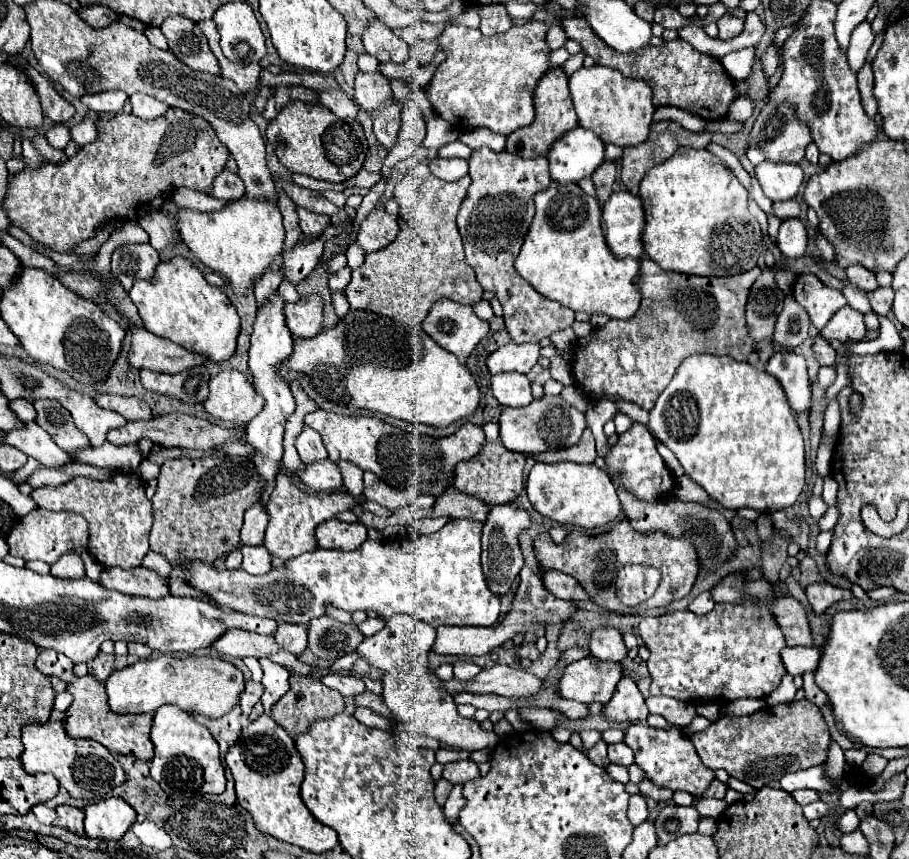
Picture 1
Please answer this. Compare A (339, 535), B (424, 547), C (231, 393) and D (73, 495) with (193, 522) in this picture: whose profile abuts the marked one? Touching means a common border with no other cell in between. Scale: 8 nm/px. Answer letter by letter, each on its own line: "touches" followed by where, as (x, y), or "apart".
A: apart
B: touches (194, 560)
C: apart
D: touches (151, 525)

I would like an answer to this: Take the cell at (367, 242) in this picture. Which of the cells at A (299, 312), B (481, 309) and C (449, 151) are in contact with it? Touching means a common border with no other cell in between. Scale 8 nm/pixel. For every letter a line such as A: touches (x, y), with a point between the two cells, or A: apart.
A: apart
B: apart
C: apart

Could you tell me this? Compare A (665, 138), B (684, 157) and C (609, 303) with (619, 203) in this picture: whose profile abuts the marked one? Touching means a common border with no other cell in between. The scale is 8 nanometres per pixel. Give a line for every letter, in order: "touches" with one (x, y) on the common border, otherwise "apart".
A: touches (631, 193)
B: touches (644, 224)
C: touches (608, 244)

